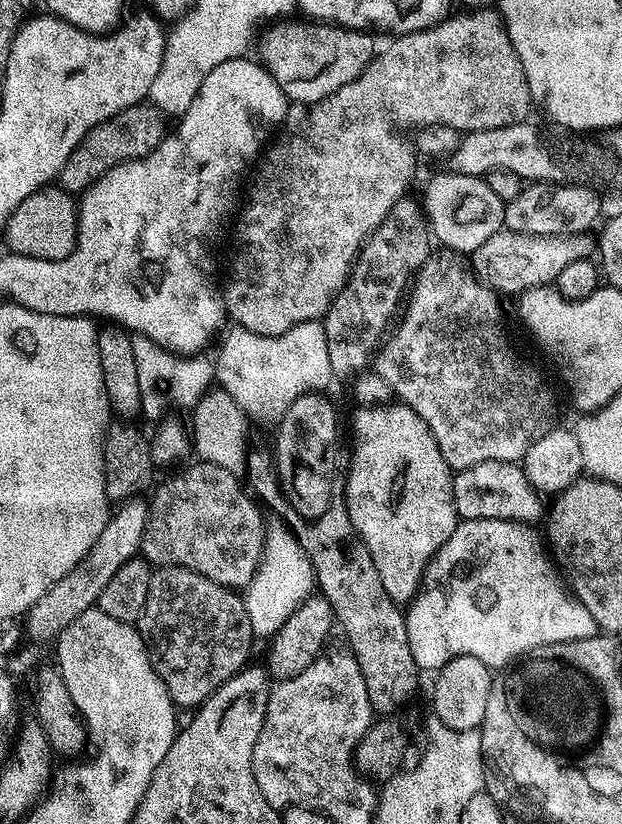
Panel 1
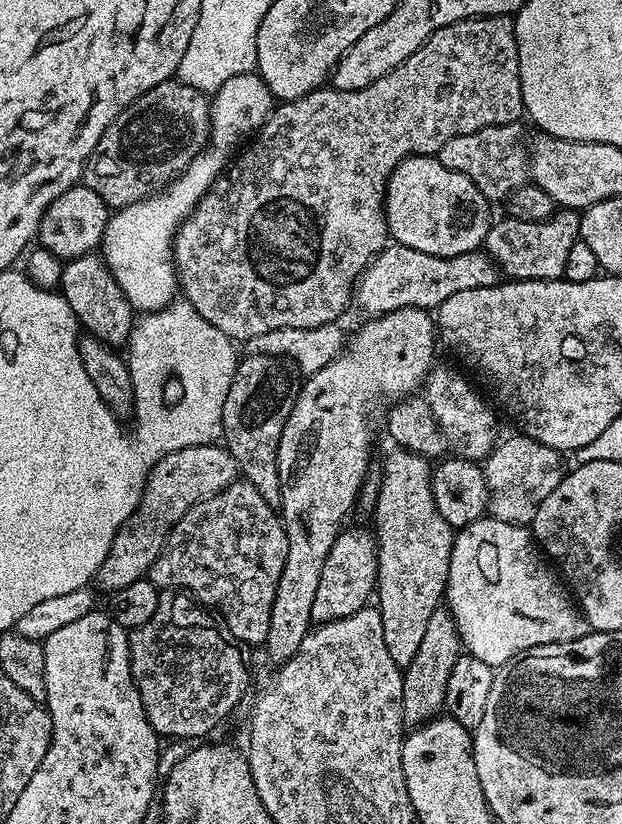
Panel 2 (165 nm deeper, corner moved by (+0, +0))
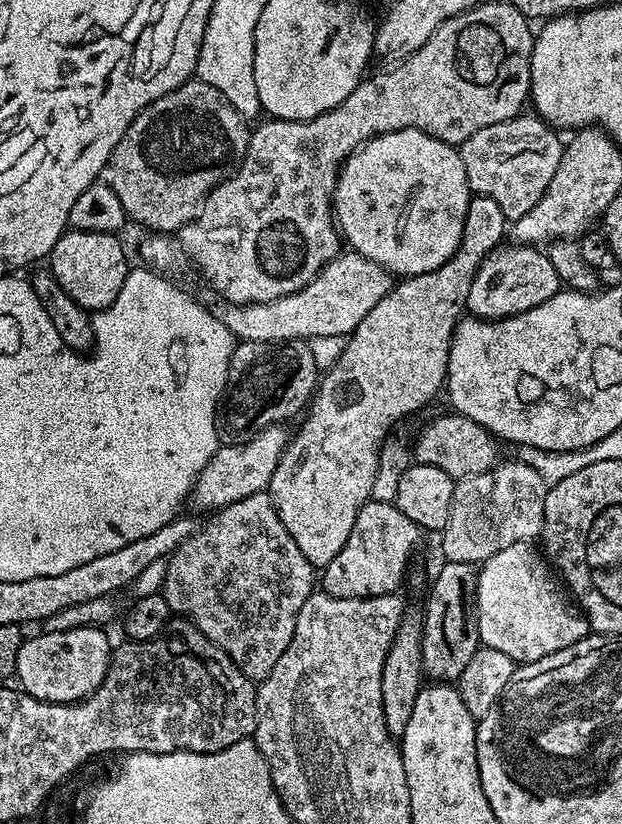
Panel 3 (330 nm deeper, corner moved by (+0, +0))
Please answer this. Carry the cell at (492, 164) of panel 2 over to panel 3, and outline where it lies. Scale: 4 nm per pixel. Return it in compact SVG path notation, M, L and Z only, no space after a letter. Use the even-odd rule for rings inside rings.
M521 114L506 122L494 122L494 126L478 130L478 134L470 134L458 148L466 167L466 182L475 195L494 198L505 221L522 218L522 214L546 194L554 170L558 170L564 144L555 135L559 136L535 114Z

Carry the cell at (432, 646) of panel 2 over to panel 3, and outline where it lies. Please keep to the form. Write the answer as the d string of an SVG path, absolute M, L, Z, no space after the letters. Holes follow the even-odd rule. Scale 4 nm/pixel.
M444 562L432 580L422 616L422 662L424 676L432 682L459 681L470 658L481 648L476 621L476 578L478 568L466 562Z

